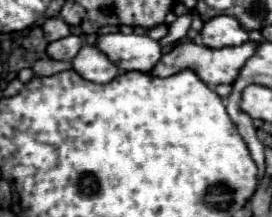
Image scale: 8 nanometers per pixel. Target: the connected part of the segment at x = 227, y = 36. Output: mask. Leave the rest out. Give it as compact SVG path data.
M214 16L202 28L202 42L208 48L226 48L240 46L248 40L248 32L232 16Z

